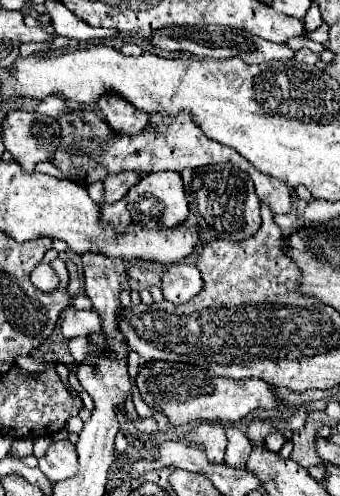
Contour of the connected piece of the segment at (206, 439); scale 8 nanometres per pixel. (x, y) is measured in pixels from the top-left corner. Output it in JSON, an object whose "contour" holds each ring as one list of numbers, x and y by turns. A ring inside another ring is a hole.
{"contour":[[198,423,198,427,192,427,184,439,188,441,188,445,202,449,210,463,222,463,224,461,224,449,226,449,224,425]]}

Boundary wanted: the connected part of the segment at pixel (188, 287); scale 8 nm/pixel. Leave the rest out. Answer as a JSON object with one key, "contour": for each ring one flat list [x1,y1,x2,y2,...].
{"contour":[[172,263,162,275,164,299,174,305,190,301,202,287,200,271,192,263]]}

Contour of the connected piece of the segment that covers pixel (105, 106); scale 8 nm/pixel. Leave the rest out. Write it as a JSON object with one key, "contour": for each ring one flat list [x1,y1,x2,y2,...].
{"contour":[[104,93,96,101,96,105,104,113,104,119,108,121,108,125,118,133,134,135,136,131,142,131,148,125,148,115,144,111,138,111,122,95]]}

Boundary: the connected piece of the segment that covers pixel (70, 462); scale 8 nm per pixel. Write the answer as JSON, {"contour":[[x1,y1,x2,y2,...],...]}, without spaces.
{"contour":[[52,441,46,455,38,459,38,467,48,479,66,479,76,475,76,463,76,449,70,441]]}

